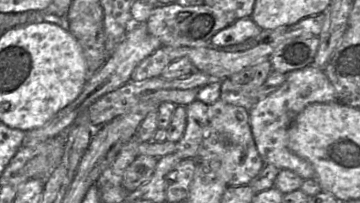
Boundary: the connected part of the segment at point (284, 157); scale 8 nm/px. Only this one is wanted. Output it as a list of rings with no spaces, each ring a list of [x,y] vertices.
[[[310,64],[302,69],[286,74],[281,87],[259,101],[249,111],[252,135],[264,164],[270,164],[279,170],[289,169],[304,180],[315,178],[315,170],[307,160],[293,153],[288,147],[289,129],[297,116],[312,103],[330,103],[338,101],[337,93],[329,81],[324,69]]]

